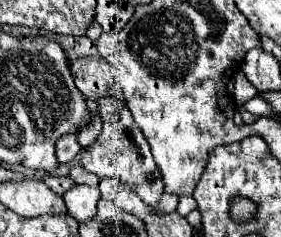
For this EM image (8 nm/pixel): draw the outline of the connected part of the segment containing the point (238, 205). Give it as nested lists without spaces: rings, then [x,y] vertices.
[[[233,199],[231,215],[235,221],[249,221],[255,213],[255,203],[249,199]]]

